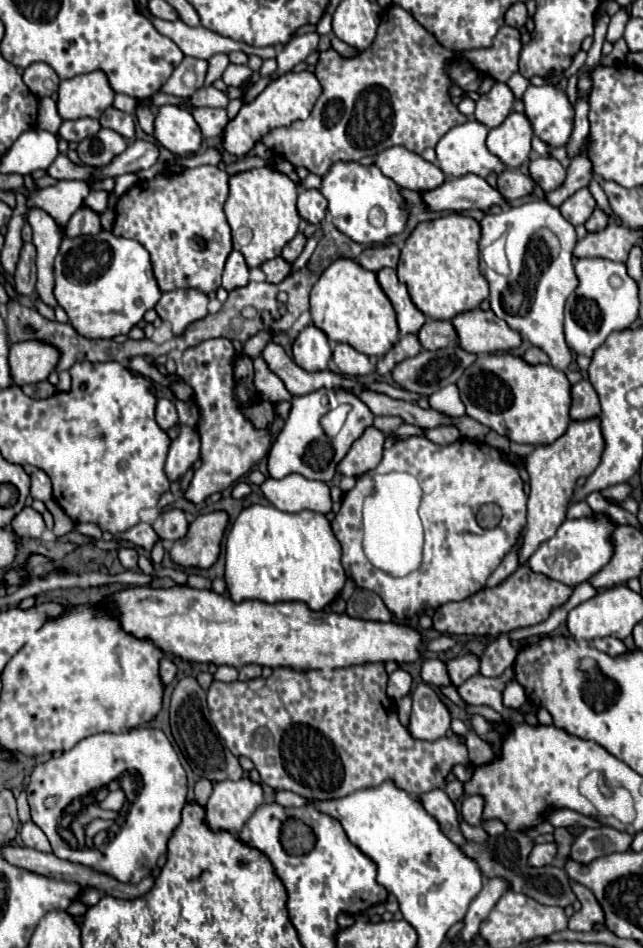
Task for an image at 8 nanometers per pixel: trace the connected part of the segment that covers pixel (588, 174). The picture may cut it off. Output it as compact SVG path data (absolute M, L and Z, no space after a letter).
M588 141L584 143L582 151L572 159L570 167L568 167L568 177L564 181L564 185L552 193L546 193L546 201L550 205L560 207L572 193L576 193L582 187L588 187L590 181L594 179L594 171L592 171L592 163L588 159Z

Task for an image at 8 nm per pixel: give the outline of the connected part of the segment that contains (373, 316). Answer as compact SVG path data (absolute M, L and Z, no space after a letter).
M336 259L318 279L310 293L312 325L322 329L334 343L346 343L356 351L376 359L386 355L398 341L396 313L376 281L376 273L360 269L356 261Z

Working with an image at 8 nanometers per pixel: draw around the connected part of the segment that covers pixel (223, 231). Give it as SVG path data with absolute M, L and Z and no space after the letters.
M204 165L196 169L186 169L176 177L154 177L150 181L138 181L128 193L116 203L116 223L112 233L116 237L126 237L138 241L152 259L152 269L160 291L176 289L196 289L200 293L214 293L220 287L220 277L224 261L232 251L230 225L224 215L224 203L228 199L228 175L218 167Z

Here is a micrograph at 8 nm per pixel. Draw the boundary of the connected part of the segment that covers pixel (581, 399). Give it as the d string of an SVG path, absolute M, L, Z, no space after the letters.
M580 381L572 387L572 409L570 417L574 421L588 421L600 415L600 401L596 397L596 391L592 389L590 381Z

